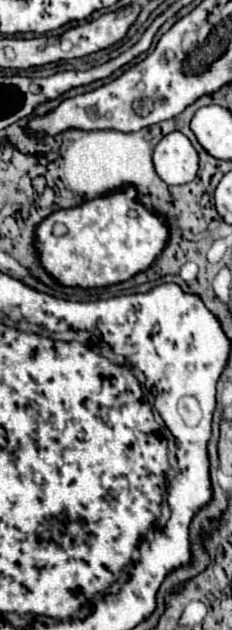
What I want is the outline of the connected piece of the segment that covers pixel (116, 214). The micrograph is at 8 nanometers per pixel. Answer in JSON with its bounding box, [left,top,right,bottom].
[36,185,170,287]

